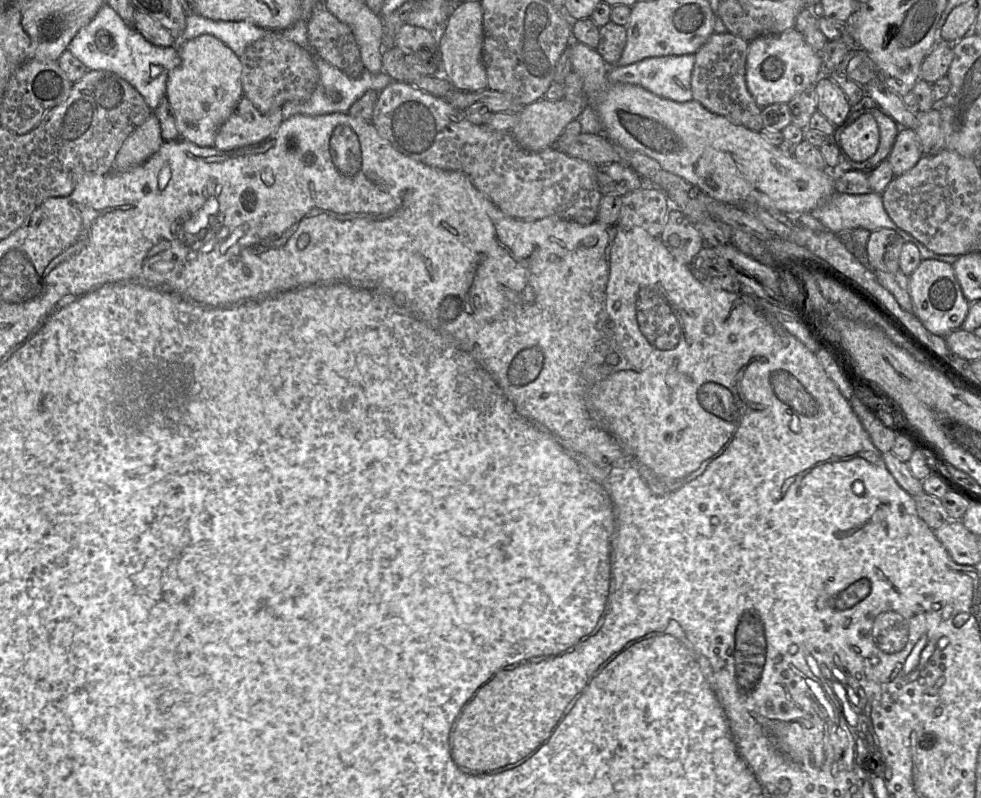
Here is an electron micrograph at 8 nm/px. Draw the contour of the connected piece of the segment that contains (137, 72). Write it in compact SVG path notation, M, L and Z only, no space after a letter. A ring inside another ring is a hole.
M107 3L77 32L67 49L88 70L110 71L126 80L142 95L152 110L166 96L168 74L180 63L178 47L175 44L171 47L161 47L150 43Z

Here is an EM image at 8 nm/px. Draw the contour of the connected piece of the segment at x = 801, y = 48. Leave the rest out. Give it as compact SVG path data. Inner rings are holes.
M791 28L780 34L764 35L749 42L746 60L746 85L760 108L774 103L788 103L797 94L815 86L823 74L820 53L804 39L802 33Z

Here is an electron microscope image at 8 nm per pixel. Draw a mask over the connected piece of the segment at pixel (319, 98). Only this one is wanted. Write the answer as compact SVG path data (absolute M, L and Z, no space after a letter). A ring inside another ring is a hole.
M314 55L313 60L319 72L318 85L309 99L298 102L286 102L281 107L284 119L290 118L294 115L317 116L335 112L347 113L351 105L365 92L374 90L379 93L394 81L391 76L384 72L373 74L366 69L360 77L353 79L318 56Z

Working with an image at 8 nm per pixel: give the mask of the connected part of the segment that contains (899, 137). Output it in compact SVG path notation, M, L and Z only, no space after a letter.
M900 128L895 136L892 151L887 158L894 176L900 176L912 169L922 156L922 145L915 131Z

